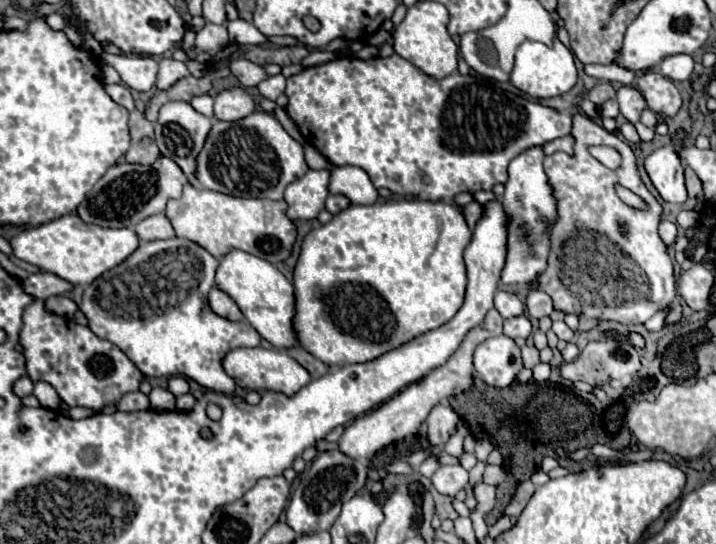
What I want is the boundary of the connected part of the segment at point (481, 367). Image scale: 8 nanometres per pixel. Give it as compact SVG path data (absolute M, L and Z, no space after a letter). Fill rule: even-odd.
M496 336L476 346L474 368L490 386L508 388L524 368L522 352L512 338Z

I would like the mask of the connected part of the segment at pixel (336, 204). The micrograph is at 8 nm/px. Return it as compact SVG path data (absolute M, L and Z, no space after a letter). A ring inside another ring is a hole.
M332 194L328 200L326 200L326 210L332 212L332 214L338 214L342 210L346 210L350 206L350 200L346 196L340 196L340 194Z

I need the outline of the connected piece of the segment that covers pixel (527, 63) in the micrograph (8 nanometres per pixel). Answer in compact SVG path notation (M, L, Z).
M556 38L552 46L546 46L542 42L524 42L516 52L514 70L510 76L510 82L530 94L532 98L552 98L570 92L576 86L578 72L574 64L574 54Z

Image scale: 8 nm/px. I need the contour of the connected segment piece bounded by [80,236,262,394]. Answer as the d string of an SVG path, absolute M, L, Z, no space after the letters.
M174 236L168 240L140 242L138 250L128 260L124 260L124 264L108 270L90 286L86 286L80 310L88 318L90 330L96 336L104 340L108 338L112 344L116 344L144 372L144 376L158 378L180 374L192 378L208 390L234 394L236 384L222 366L224 354L236 348L256 348L260 346L262 338L248 322L228 322L228 318L212 314L212 308L208 306L208 290L214 284L216 266L220 266L220 262L212 254L208 254L208 250L186 238Z

